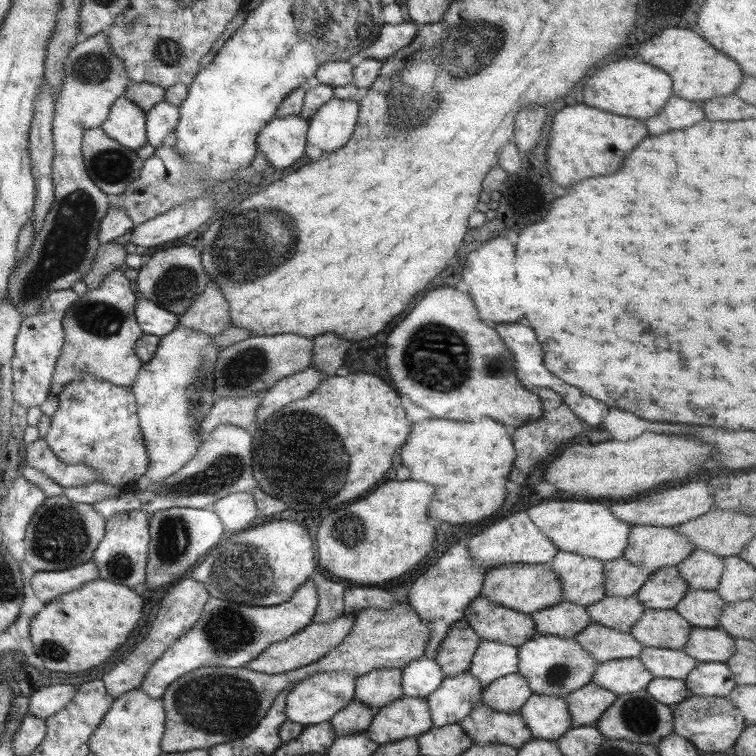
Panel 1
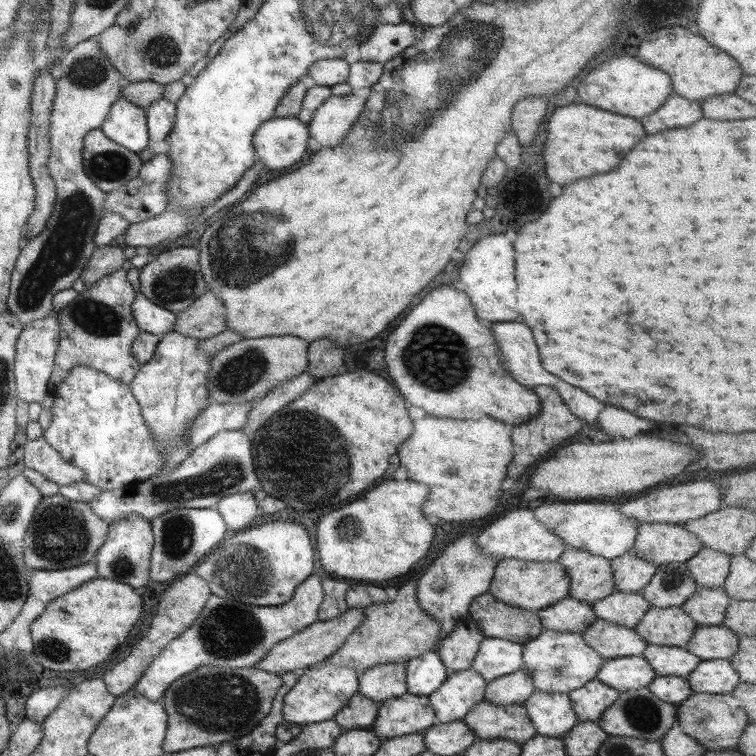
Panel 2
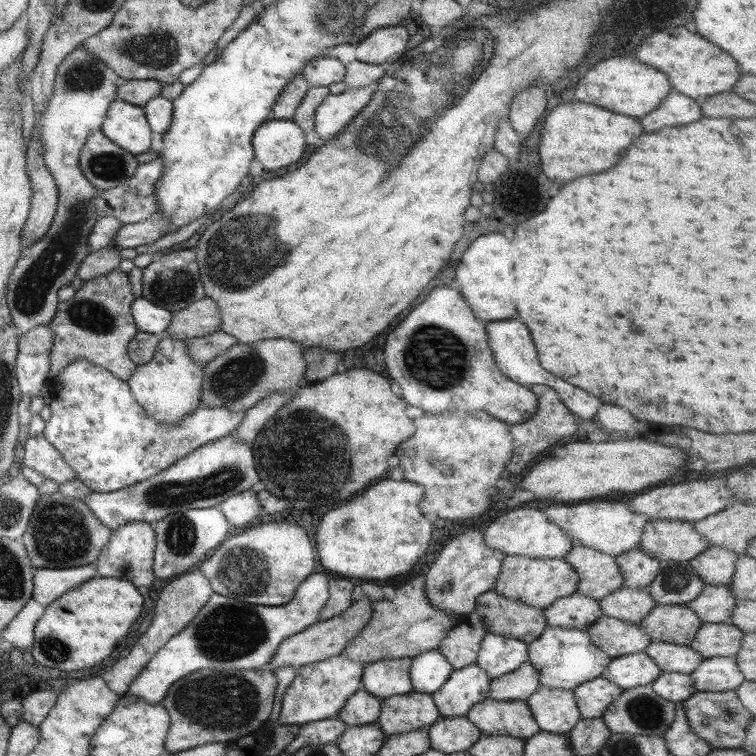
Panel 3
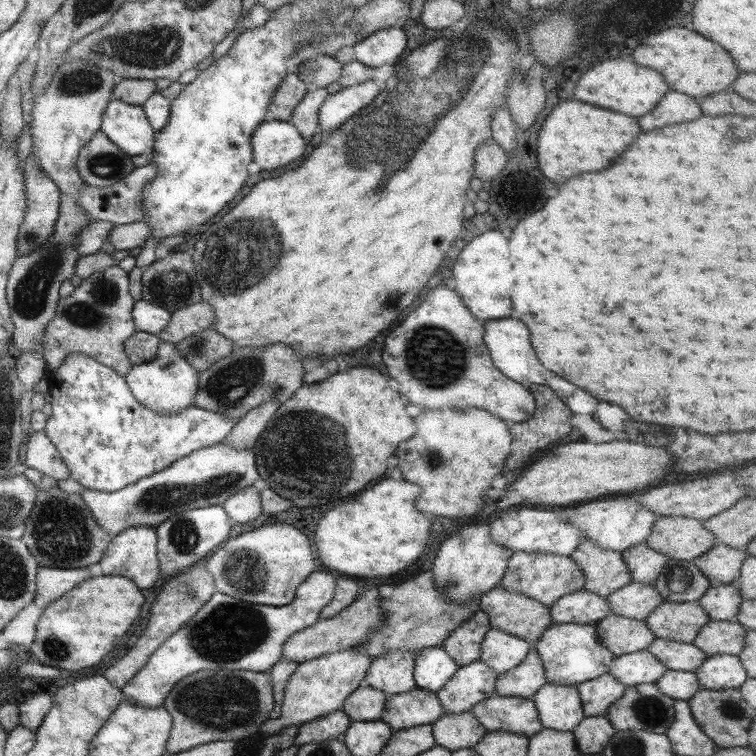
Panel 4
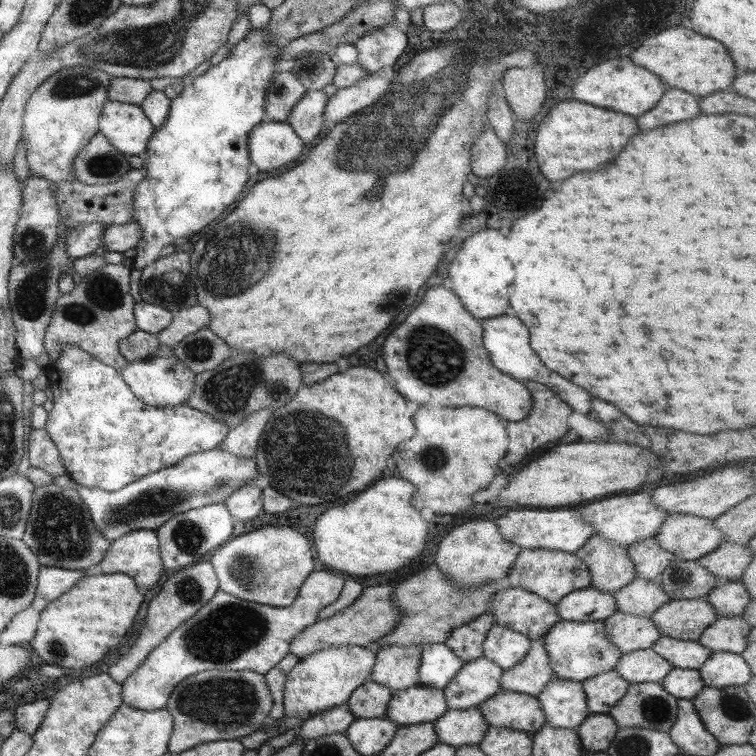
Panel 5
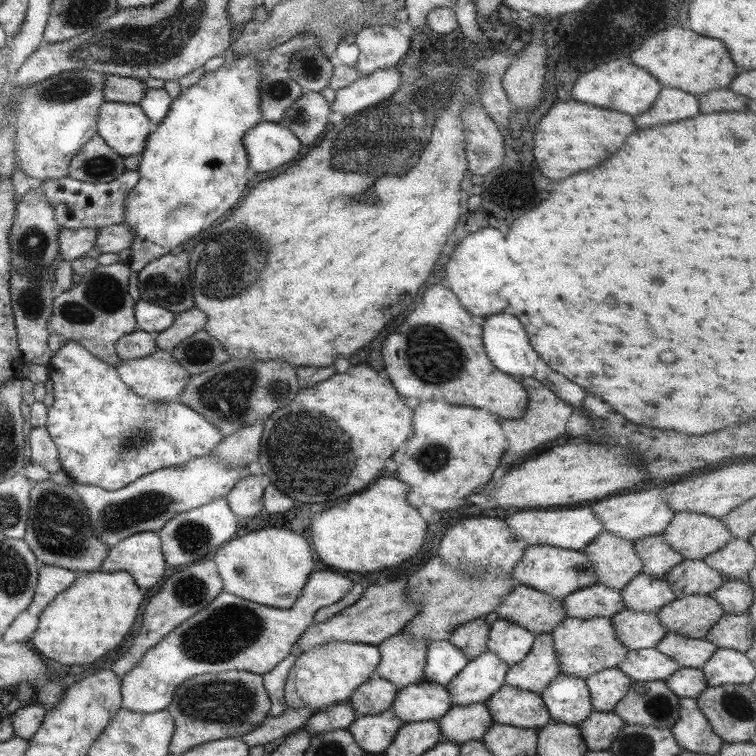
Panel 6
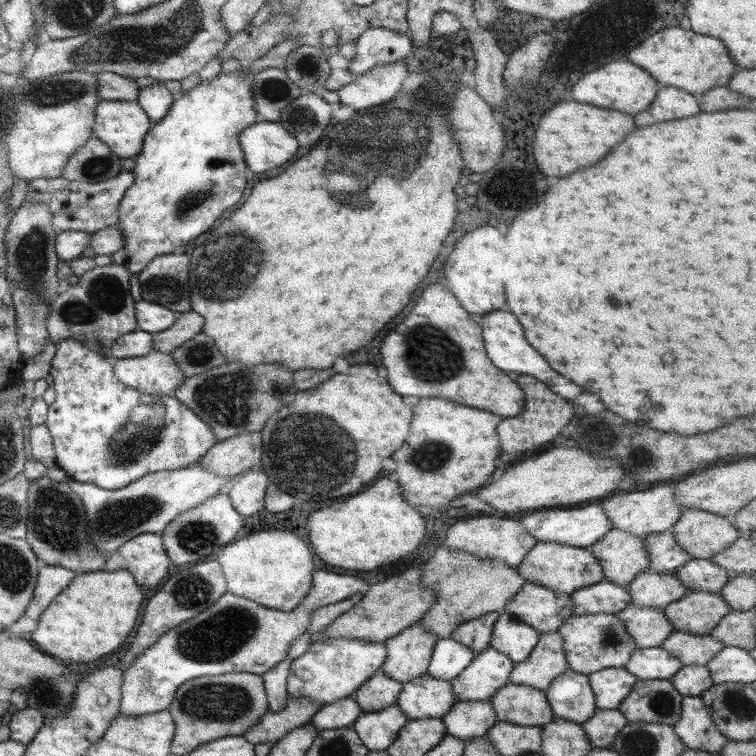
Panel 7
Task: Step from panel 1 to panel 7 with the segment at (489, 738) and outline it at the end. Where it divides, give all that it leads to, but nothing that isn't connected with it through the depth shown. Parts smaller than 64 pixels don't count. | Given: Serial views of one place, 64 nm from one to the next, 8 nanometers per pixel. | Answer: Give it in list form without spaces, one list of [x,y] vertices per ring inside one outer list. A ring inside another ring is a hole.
[[[507,683],[489,698],[495,718],[517,726],[543,726],[555,718],[545,693],[522,684]]]

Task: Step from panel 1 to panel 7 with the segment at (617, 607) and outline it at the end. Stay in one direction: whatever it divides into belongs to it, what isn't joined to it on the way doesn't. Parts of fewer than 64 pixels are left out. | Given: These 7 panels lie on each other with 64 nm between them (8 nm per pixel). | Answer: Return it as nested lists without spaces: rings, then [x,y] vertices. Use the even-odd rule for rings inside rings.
[[[645,570],[628,584],[626,593],[629,595],[629,604],[633,606],[661,609],[683,597],[687,590],[673,572],[658,575]]]

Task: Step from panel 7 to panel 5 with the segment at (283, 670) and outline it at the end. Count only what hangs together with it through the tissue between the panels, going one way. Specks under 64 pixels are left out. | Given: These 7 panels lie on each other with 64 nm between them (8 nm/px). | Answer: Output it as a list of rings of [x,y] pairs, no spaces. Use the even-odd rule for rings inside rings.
[[[287,654],[279,662],[276,662],[275,666],[269,672],[264,674],[266,685],[272,696],[272,707],[268,712],[268,716],[271,719],[279,719],[284,716],[282,696],[284,693],[285,679],[297,661],[297,658]]]

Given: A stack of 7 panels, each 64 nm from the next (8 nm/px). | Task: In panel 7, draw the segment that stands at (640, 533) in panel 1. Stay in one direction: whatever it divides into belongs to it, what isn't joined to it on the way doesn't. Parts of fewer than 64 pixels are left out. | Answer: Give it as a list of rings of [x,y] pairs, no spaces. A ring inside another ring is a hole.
[[[683,509],[669,531],[674,543],[691,559],[711,558],[738,537],[729,518],[696,509]]]

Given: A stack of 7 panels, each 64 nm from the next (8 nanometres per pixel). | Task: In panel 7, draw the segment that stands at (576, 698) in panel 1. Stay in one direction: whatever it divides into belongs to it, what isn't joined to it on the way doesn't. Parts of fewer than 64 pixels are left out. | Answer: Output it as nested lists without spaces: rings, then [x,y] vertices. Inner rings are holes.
[[[623,667],[601,669],[586,677],[594,694],[595,706],[601,710],[617,709],[621,699],[629,694],[632,684],[637,680]]]

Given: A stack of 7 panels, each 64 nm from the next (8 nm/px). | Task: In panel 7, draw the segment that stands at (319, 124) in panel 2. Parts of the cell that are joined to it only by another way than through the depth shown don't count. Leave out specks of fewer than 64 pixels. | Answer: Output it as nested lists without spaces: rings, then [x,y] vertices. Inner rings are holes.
[[[401,60],[371,68],[336,91],[337,106],[351,106],[353,110],[361,111],[387,102],[395,94],[399,94],[401,81],[407,74],[407,63]]]

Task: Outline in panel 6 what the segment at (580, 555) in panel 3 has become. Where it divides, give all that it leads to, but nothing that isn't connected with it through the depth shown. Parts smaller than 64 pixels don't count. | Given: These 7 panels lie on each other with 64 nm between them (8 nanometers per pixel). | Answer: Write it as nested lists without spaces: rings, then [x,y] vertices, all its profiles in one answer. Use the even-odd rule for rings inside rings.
[[[599,531],[582,552],[588,559],[596,576],[596,583],[602,584],[613,590],[621,590],[635,575],[641,573],[642,564],[639,557],[634,553],[631,540],[623,540],[610,532]]]

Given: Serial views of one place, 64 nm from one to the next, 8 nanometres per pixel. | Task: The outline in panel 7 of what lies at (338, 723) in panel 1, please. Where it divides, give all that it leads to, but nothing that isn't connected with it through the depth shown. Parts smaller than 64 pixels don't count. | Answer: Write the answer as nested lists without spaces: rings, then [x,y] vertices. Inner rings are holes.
[[[379,668],[361,686],[358,686],[357,690],[354,690],[352,698],[359,705],[361,713],[377,712],[384,708],[389,708],[389,706],[396,702],[401,687],[402,684],[400,682],[391,680]]]

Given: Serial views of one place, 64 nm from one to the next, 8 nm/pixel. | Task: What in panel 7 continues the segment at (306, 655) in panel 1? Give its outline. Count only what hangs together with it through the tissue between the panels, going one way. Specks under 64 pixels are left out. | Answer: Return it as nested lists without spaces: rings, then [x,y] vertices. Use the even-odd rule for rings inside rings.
[[[409,568],[399,576],[380,580],[369,585],[363,591],[361,600],[350,606],[343,614],[337,615],[327,626],[310,636],[311,643],[319,643],[327,638],[345,638],[367,640],[379,643],[399,634],[404,628],[415,624],[432,603],[433,595],[430,588],[420,586],[418,578],[420,568]]]

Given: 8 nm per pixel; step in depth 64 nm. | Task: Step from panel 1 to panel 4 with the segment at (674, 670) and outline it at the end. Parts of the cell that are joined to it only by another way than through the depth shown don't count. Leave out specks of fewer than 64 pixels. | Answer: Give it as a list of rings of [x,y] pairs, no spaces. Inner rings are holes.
[[[654,638],[646,649],[666,670],[682,670],[694,672],[706,658],[701,650],[691,643],[675,642],[661,638]]]

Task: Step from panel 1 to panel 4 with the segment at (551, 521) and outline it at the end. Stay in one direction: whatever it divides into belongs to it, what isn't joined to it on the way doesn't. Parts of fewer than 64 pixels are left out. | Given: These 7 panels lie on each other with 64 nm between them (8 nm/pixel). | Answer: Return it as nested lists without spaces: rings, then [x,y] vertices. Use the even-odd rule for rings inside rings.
[[[637,493],[621,496],[619,499],[591,501],[574,508],[561,508],[559,515],[564,518],[566,524],[578,528],[583,539],[613,552],[623,552],[631,546],[644,542],[650,526],[657,518],[651,511],[641,508]]]

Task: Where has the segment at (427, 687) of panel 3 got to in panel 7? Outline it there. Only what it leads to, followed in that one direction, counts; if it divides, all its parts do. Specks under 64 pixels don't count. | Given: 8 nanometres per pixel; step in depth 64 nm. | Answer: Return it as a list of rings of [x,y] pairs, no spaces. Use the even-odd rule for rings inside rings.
[[[451,637],[437,639],[426,668],[431,678],[450,682],[474,657],[471,650],[455,642]]]

